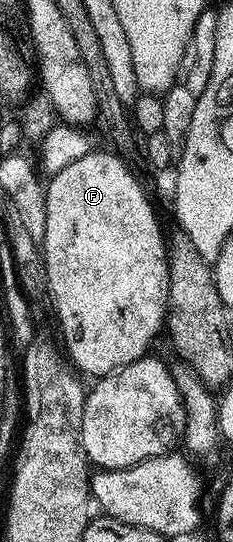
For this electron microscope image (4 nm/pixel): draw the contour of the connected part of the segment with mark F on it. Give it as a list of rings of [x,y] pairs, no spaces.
[[[91,151],[84,155],[84,159],[76,159],[76,163],[71,163],[64,167],[64,171],[53,174],[49,178],[46,190],[46,237],[40,243],[41,252],[44,254],[47,271],[47,283],[50,286],[52,298],[52,309],[58,312],[58,321],[62,324],[62,337],[66,340],[65,352],[70,352],[69,360],[73,368],[79,374],[91,373],[91,378],[97,379],[115,373],[117,369],[122,369],[125,365],[130,365],[133,361],[138,361],[151,352],[150,344],[154,341],[154,336],[160,334],[164,329],[164,322],[167,318],[167,301],[169,299],[169,263],[166,258],[167,238],[162,235],[162,229],[158,226],[158,217],[154,214],[154,209],[150,206],[150,201],[146,198],[146,193],[142,190],[142,185],[130,174],[131,166],[114,151],[109,153],[97,153]]]

